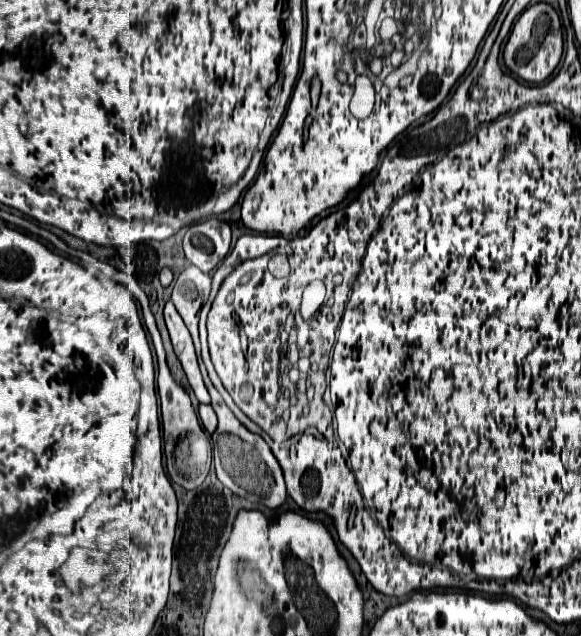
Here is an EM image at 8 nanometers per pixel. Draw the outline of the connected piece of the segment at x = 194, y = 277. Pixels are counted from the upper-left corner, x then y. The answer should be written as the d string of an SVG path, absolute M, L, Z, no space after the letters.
M187 267L173 283L173 293L171 301L175 303L179 315L183 317L195 347L199 347L199 333L197 333L197 323L199 323L199 311L203 303L209 299L211 293L211 277L205 275L197 267Z

